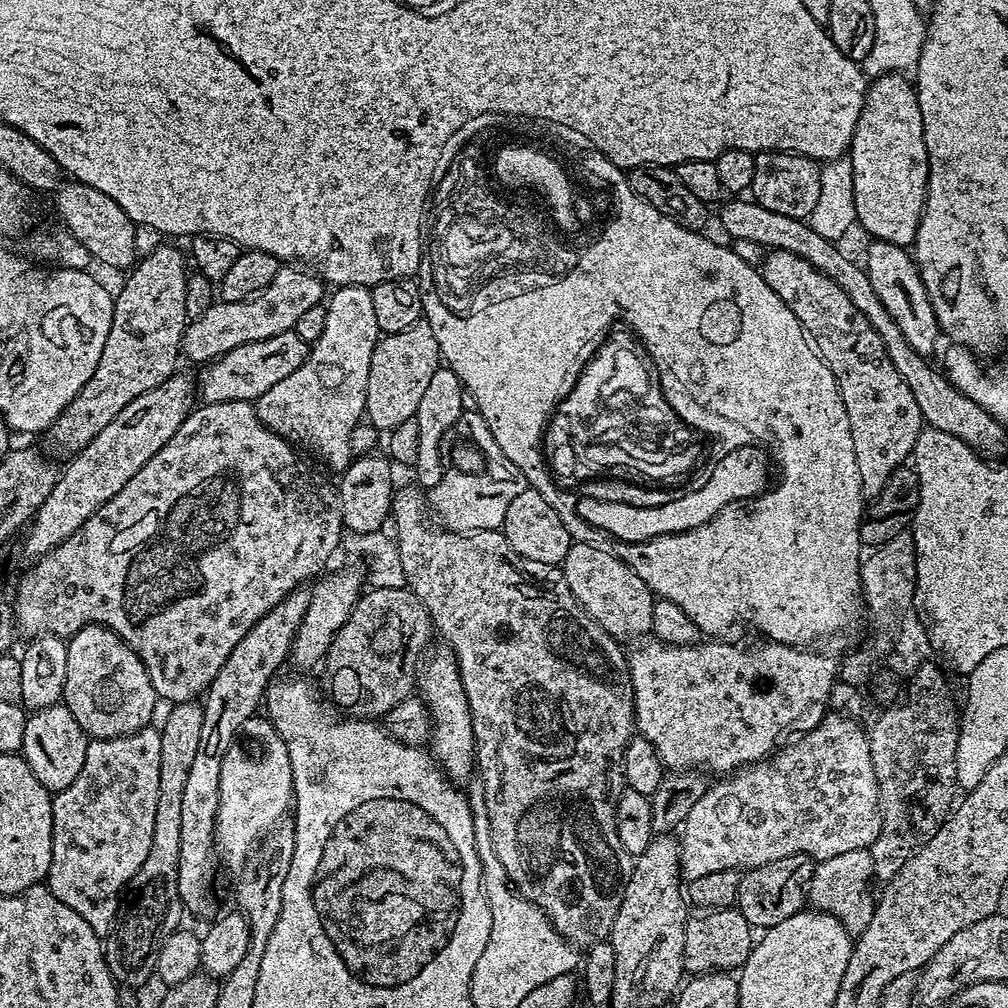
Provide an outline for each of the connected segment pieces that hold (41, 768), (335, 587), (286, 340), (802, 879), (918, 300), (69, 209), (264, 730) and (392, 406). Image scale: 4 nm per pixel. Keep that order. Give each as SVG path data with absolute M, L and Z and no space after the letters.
M61 702L32 712L27 717L22 755L30 770L34 770L34 778L42 782L48 793L55 794L66 790L66 786L78 778L78 770L82 770L82 762L86 762L89 739L82 726L78 726L74 714L70 714L67 706Z
M340 568L337 572L329 571L315 581L316 586L310 590L310 606L306 606L306 614L302 618L302 626L298 626L296 637L290 651L291 663L296 663L300 668L312 668L323 661L324 655L332 639L342 630L342 626L350 618L356 601L362 595L366 584L363 571L356 568Z
M293 330L274 334L274 338L262 338L262 342L246 342L246 346L234 346L226 354L211 361L198 376L198 396L205 404L218 402L254 402L270 386L282 382L289 374L294 374L302 362L308 360L310 346Z
M791 856L747 869L740 878L735 907L740 909L742 918L746 918L746 922L756 930L767 930L778 926L778 922L786 922L786 918L805 911L809 903L808 887L812 881L813 867L812 857Z
M881 240L869 243L869 245L868 253L865 254L864 260L862 259L862 267L864 273L870 278L870 283L874 285L874 291L878 294L882 306L886 306L898 330L902 330L904 341L918 354L931 357L936 343L942 340L942 333L911 251Z
M69 179L61 183L54 193L56 199L56 216L61 220L63 227L90 253L93 261L98 265L105 264L108 268L124 268L128 270L135 265L138 259L136 252L137 225L114 202L114 198L106 198L102 190L94 190L94 186L79 184L77 180Z
M253 718L248 721L246 732L260 743L260 753L252 757L239 746L229 748L226 758L222 758L222 772L218 778L216 847L219 855L228 860L243 861L285 819L284 811L287 808L289 811L294 800L290 754L272 721Z
M427 319L414 322L414 326L398 334L381 335L372 351L370 374L366 382L364 416L367 423L387 434L402 426L402 422L413 419L430 377L434 375L434 370L441 367L438 338L434 338L434 330L430 330Z

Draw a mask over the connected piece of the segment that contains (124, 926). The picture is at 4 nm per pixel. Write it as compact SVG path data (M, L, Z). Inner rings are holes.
M187 700L169 707L168 717L159 725L162 738L162 763L158 769L158 811L154 814L154 842L150 842L150 854L146 854L146 862L138 866L138 874L128 883L126 895L112 923L112 930L104 940L104 960L112 979L117 985L128 990L140 990L140 987L156 974L158 950L162 950L162 942L171 932L181 927L186 909L178 894L178 862L180 861L180 843L182 842L182 790L186 786L186 778L190 778L190 765L194 762L194 754L198 754L198 742L202 742L203 707L196 700Z

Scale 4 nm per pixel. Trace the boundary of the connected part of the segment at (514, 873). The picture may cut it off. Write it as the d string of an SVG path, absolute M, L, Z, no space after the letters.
M419 487L395 489L392 498L391 523L396 523L394 539L396 549L402 558L402 571L406 574L406 586L420 599L428 611L435 631L444 635L447 647L456 655L462 674L462 686L466 690L466 702L470 706L470 718L476 739L476 768L478 778L484 783L486 794L486 814L490 816L490 830L494 838L494 854L506 870L512 887L537 904L546 918L562 934L562 938L580 950L587 950L593 944L607 941L612 935L614 918L618 918L618 906L622 906L624 885L630 871L630 857L618 838L616 829L616 799L626 785L622 765L624 748L632 741L636 722L636 707L632 694L632 679L628 673L626 652L621 645L602 626L595 624L586 610L574 598L564 577L563 567L546 562L533 562L522 558L510 542L506 542L503 531L491 528L477 532L449 532L443 527L428 525L426 515L426 496Z

